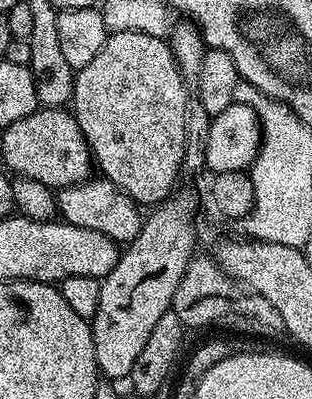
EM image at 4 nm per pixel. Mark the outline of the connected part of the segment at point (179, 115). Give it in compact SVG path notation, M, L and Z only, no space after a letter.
M136 30L120 31L119 33L110 33L107 36L104 47L100 47L100 55L88 63L88 67L77 70L74 78L74 95L72 98L72 112L74 118L80 123L80 131L84 131L84 139L90 144L90 152L93 160L102 168L101 176L110 181L116 187L120 187L128 196L137 201L139 206L149 207L157 206L159 203L171 196L175 188L174 180L180 177L182 173L182 160L184 159L184 131L186 130L186 103L188 100L188 82L182 78L182 73L178 70L174 56L170 51L169 44L161 37L144 35L137 33Z

